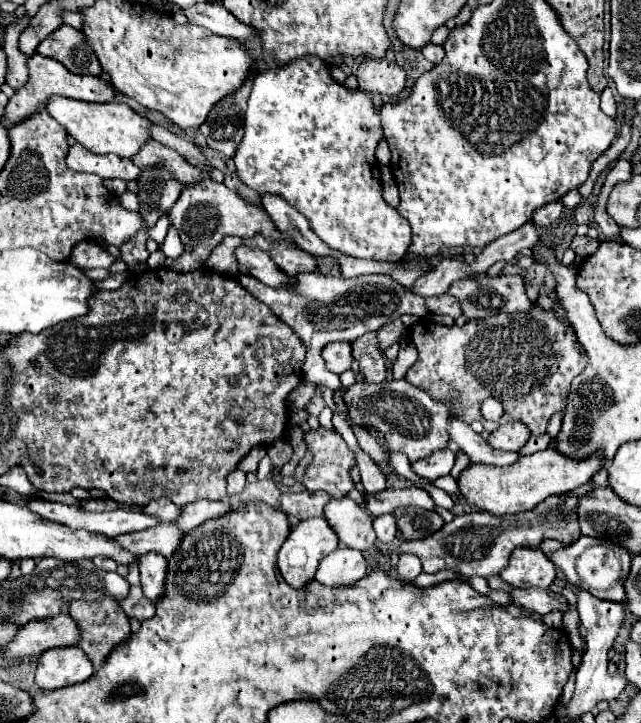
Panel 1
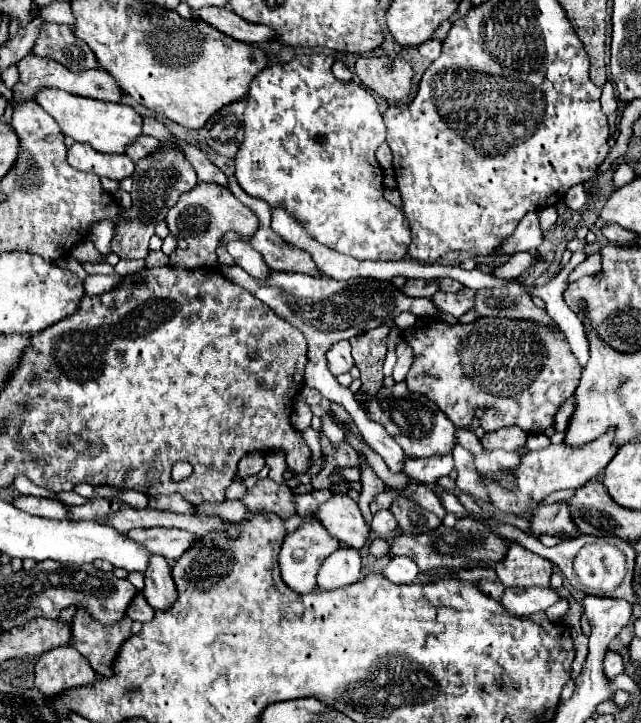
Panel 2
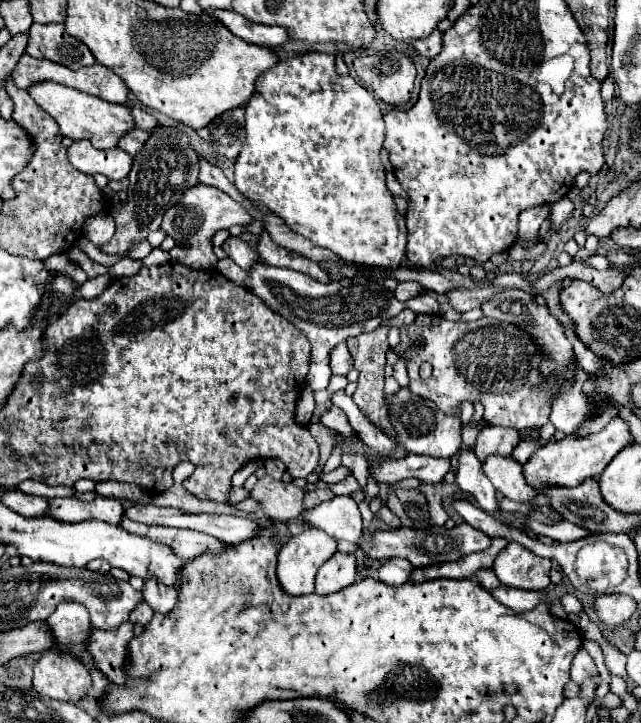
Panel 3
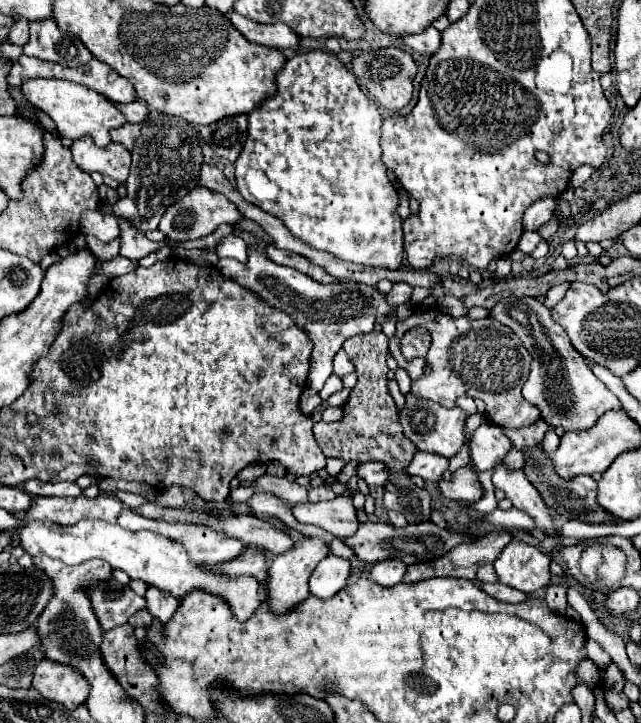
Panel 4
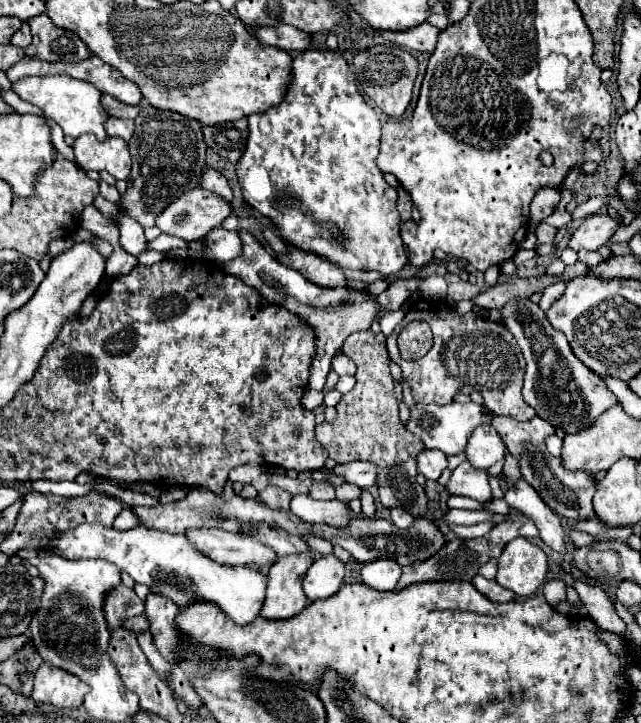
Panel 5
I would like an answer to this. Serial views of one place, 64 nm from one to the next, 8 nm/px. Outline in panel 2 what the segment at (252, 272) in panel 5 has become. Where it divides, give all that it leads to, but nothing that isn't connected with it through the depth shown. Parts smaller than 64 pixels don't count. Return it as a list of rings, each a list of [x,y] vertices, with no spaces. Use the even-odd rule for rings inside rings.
[[[222,266],[220,272],[228,278],[234,280],[234,284],[240,284],[248,292],[252,292],[258,300],[268,304],[276,316],[284,318],[292,326],[296,326],[304,338],[308,340],[308,364],[304,368],[304,382],[310,388],[316,388],[324,398],[344,406],[344,410],[350,414],[352,422],[358,426],[362,438],[368,442],[368,446],[378,452],[384,462],[388,464],[390,472],[402,474],[404,472],[404,462],[406,454],[404,450],[380,428],[380,424],[368,420],[366,412],[360,408],[360,402],[354,398],[350,388],[344,388],[338,384],[336,376],[328,370],[326,366],[326,350],[340,342],[340,340],[350,340],[352,336],[358,336],[362,332],[368,332],[376,326],[390,324],[398,314],[402,312],[412,312],[414,316],[422,318],[432,318],[436,316],[436,308],[432,308],[432,302],[428,298],[412,298],[406,296],[400,288],[396,288],[388,280],[374,280],[374,278],[356,278],[356,280],[334,280],[334,278],[314,278],[308,274],[298,274],[298,272],[274,272],[270,280],[256,280],[248,276],[242,268],[236,266]]]

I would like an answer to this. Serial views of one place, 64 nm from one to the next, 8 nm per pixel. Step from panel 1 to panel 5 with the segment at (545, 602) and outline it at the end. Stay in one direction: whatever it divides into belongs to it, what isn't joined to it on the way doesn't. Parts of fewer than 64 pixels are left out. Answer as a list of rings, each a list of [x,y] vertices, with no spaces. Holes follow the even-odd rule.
[[[478,574],[474,576],[472,584],[474,584],[474,586],[476,586],[476,588],[486,596],[486,598],[490,598],[492,602],[512,602],[512,600],[518,598],[512,590],[500,586],[500,584],[494,582],[494,580],[486,580],[486,578],[478,576]]]

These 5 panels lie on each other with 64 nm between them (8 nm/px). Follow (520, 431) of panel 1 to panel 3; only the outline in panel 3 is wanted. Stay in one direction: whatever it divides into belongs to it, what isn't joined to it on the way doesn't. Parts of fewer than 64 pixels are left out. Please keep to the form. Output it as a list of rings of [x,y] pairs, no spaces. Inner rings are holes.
[[[484,426],[476,438],[474,452],[480,462],[490,454],[510,456],[516,444],[520,442],[520,432],[516,428],[488,428]]]

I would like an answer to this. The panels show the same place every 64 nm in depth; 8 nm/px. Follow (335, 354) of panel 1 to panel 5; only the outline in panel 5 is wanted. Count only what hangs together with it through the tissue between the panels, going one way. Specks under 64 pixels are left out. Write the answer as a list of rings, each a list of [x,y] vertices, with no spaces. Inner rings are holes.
[[[338,354],[338,356],[334,356],[332,370],[334,370],[338,376],[344,376],[344,374],[350,374],[350,376],[354,376],[354,372],[356,372],[356,366],[354,366],[354,362],[352,362],[352,360],[350,360],[346,354]]]

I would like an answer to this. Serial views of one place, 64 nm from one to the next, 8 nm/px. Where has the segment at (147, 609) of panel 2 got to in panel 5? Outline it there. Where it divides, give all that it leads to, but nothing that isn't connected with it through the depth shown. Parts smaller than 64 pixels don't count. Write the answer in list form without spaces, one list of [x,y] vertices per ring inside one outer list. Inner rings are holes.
[[[140,614],[140,616],[128,618],[128,620],[124,622],[124,626],[126,626],[128,630],[132,630],[132,632],[144,632],[144,630],[150,628],[150,622],[148,622],[148,618],[146,618],[144,614]]]

